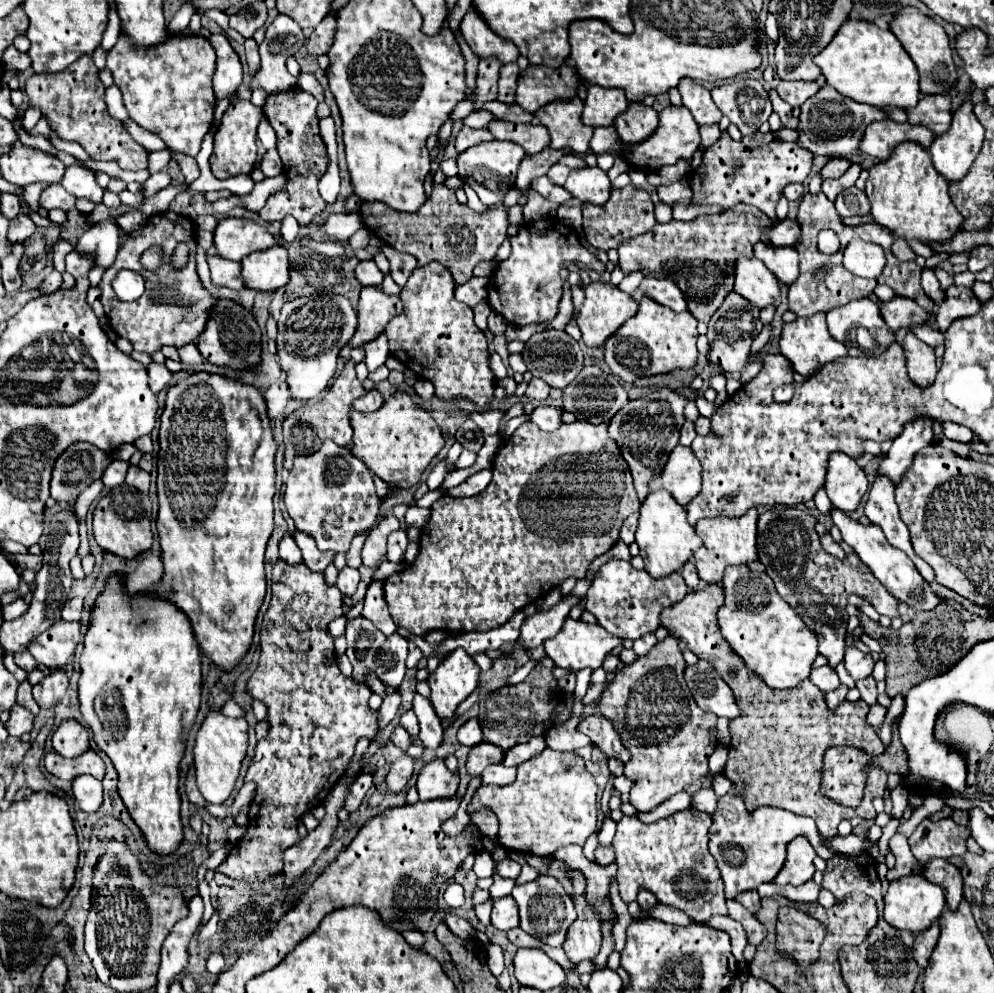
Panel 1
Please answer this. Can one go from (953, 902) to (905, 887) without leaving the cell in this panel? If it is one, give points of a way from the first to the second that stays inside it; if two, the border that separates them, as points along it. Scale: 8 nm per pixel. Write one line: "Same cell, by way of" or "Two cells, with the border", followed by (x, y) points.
Two cells, with the border (923, 875), (930, 882), (936, 884), (937, 887), (940, 887), (941, 891), (943, 891), (945, 896), (946, 910)

